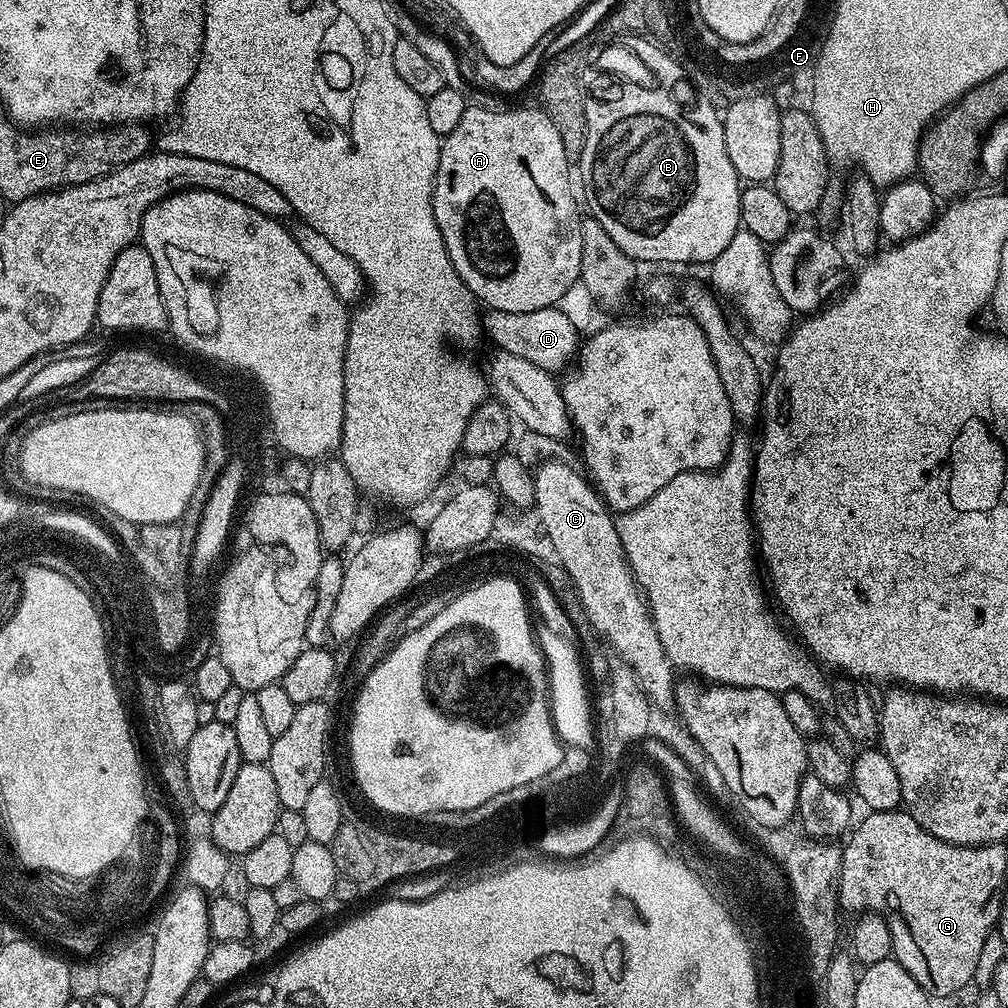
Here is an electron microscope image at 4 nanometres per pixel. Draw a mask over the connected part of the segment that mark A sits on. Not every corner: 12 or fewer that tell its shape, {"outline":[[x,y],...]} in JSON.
{"outline":[[469,106],[434,218],[481,305],[551,308],[579,281],[558,126]]}

